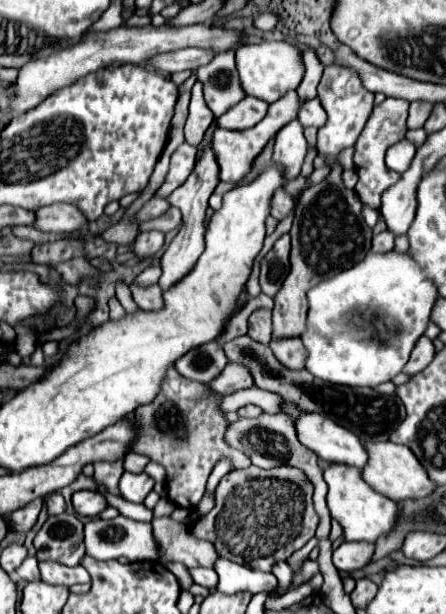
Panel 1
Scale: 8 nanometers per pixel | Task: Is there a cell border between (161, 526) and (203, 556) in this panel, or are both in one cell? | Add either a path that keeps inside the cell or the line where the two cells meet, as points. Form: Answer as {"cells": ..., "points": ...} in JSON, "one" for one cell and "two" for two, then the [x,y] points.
{"cells":"one","points":[[180,543]]}

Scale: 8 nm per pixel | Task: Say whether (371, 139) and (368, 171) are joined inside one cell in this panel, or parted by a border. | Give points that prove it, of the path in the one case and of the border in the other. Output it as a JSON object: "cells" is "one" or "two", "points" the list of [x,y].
{"cells":"one","points":[[375,156]]}

